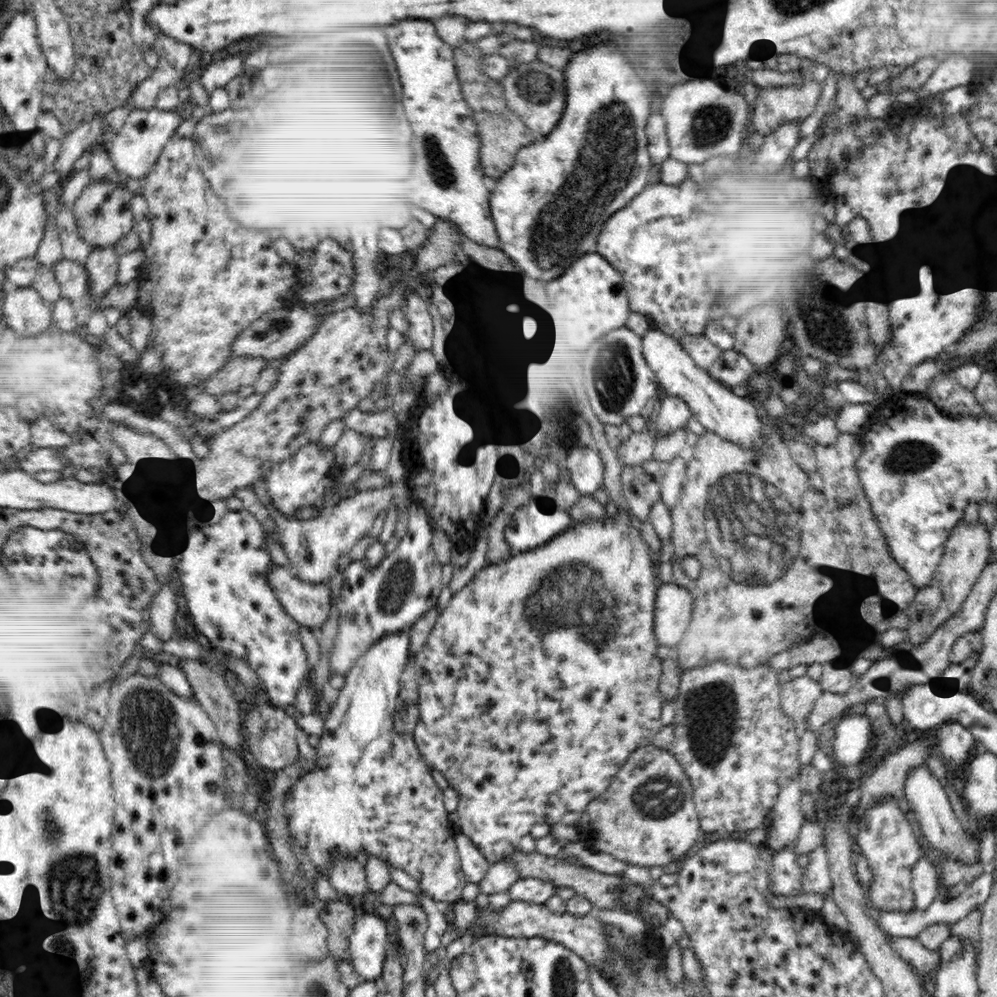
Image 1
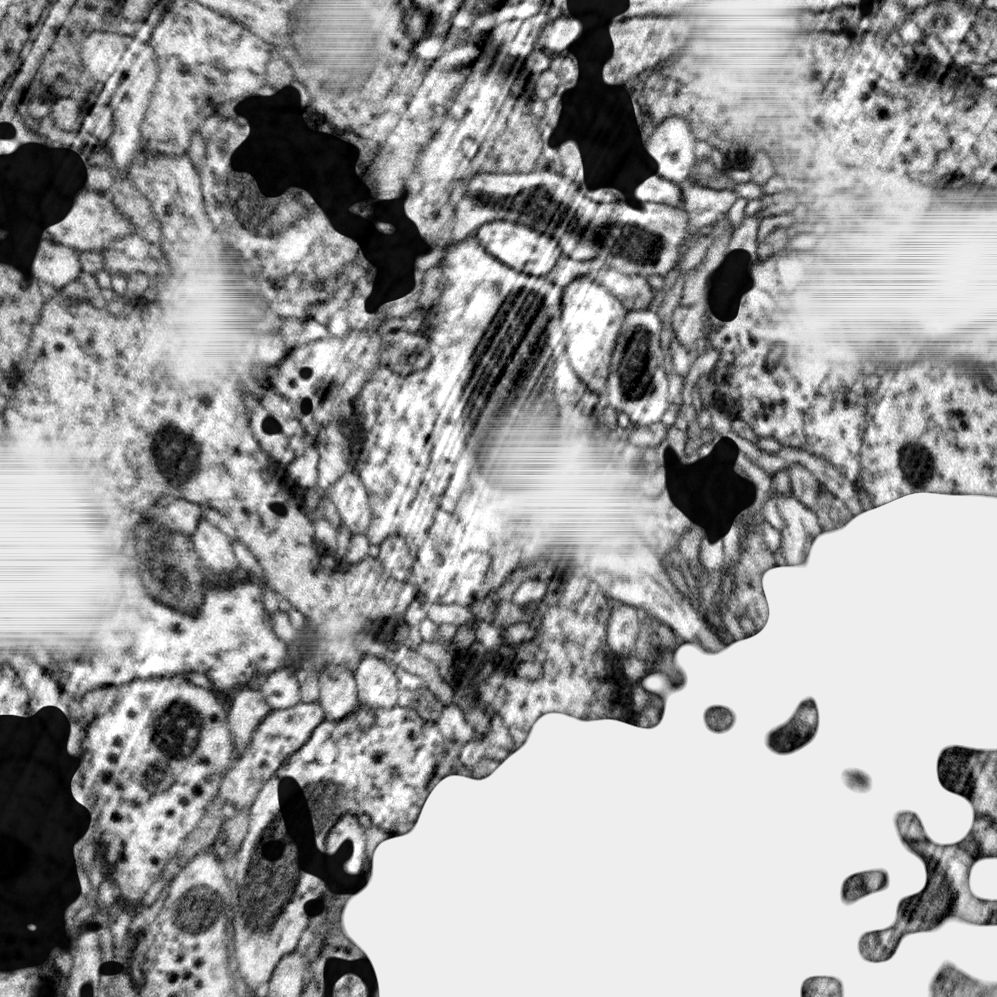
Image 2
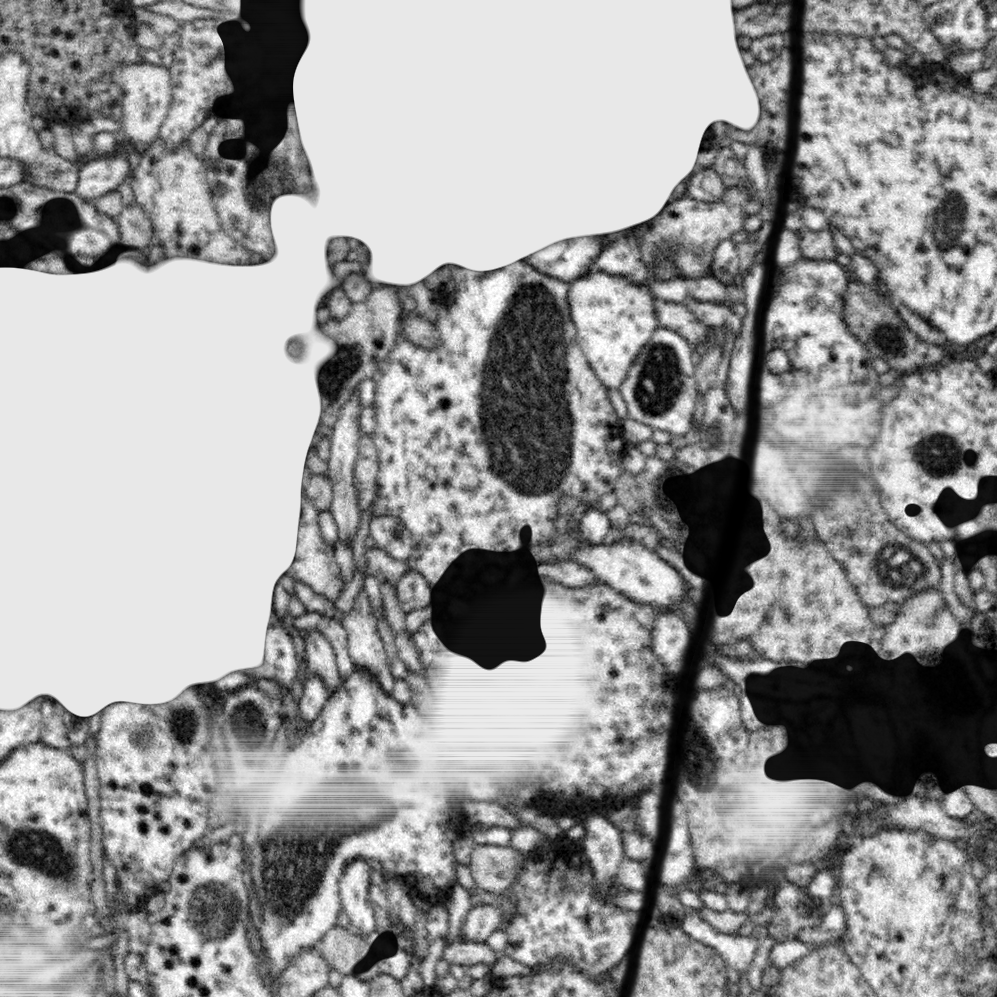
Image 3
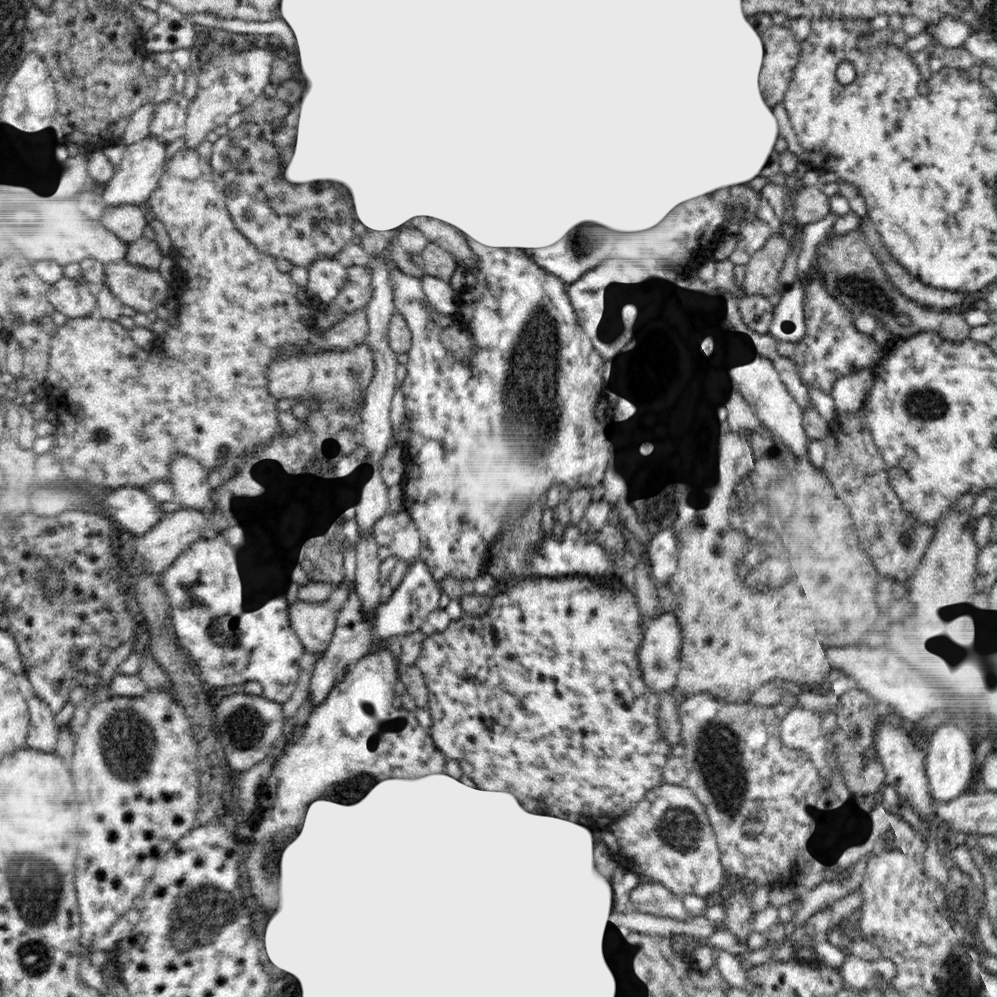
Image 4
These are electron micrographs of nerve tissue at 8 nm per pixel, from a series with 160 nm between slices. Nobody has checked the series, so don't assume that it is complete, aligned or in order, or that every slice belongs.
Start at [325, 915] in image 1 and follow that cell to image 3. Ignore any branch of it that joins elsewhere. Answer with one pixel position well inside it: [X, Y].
[345, 951]

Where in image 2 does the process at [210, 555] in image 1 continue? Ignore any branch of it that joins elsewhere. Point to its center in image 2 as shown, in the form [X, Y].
[231, 643]

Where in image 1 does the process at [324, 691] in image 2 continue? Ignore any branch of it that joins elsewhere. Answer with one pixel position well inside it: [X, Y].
[309, 604]

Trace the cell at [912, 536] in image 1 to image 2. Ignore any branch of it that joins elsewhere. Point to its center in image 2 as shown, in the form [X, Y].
[940, 458]

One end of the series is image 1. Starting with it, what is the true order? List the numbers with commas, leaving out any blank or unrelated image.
1, 4, 3, 2

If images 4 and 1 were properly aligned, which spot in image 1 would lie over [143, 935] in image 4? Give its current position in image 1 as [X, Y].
[171, 936]

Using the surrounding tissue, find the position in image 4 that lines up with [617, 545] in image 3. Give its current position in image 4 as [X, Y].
[596, 569]

